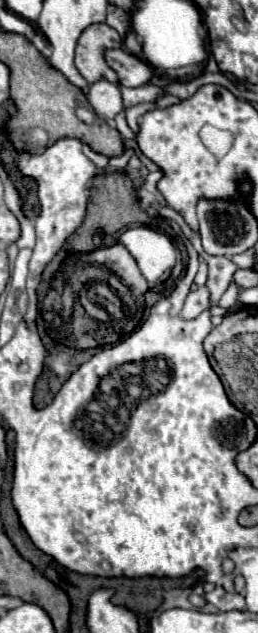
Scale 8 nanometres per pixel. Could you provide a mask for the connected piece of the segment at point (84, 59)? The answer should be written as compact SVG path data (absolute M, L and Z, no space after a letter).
M91 24L83 30L75 48L75 66L87 78L89 84L97 80L109 80L117 84L115 70L109 68L105 54L109 48L121 48L121 36L107 24Z

